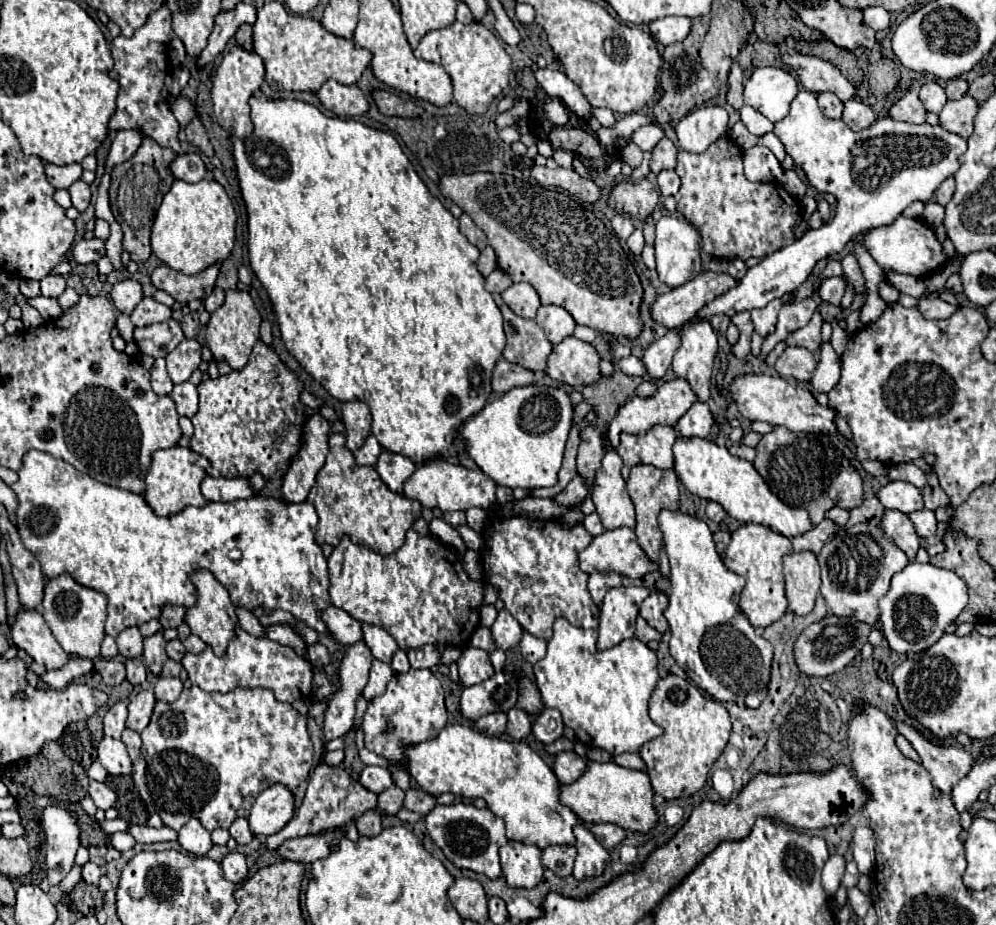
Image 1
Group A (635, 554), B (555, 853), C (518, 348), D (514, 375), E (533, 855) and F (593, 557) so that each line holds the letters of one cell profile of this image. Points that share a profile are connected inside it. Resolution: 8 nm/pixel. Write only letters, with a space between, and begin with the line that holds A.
A F
B
C
D
E

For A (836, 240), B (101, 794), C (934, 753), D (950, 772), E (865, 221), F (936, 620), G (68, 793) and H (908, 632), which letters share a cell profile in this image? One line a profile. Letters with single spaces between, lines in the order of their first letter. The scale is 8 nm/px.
A E
B
C D
F H
G

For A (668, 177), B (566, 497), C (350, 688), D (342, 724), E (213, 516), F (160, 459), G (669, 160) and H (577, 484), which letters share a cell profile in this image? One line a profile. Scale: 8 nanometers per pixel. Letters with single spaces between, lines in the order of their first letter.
A
B H
C D
E
F
G

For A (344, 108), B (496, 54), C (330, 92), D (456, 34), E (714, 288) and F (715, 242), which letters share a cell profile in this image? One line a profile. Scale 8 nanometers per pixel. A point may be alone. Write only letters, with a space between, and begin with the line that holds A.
A C
B D
E
F

